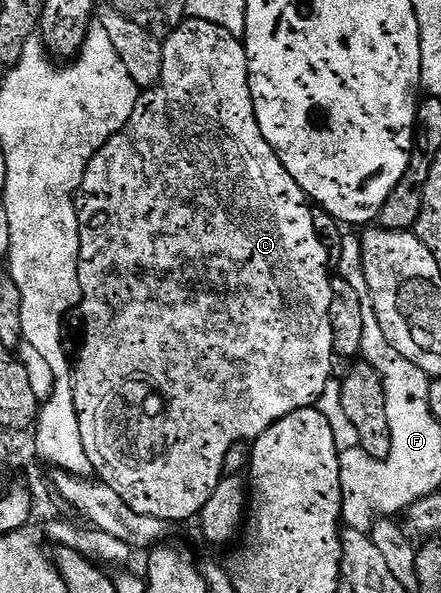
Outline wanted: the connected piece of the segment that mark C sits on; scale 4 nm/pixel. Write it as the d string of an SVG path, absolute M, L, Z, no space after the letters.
M188 16L178 25L169 36L162 38L163 42L163 62L161 63L161 79L152 89L144 89L140 92L137 99L137 107L133 107L133 115L129 123L117 135L113 135L93 155L89 167L83 176L83 182L79 184L77 194L77 208L79 210L79 282L81 283L81 310L83 309L83 346L79 349L79 362L76 360L73 365L73 380L75 383L75 406L79 412L79 422L81 423L81 443L85 443L85 455L89 455L94 476L103 481L137 515L149 515L153 519L161 519L168 523L174 521L187 521L198 518L205 503L209 503L209 495L217 487L217 483L225 475L223 464L225 463L225 451L233 447L233 443L238 441L254 442L273 423L285 419L285 415L293 415L293 411L312 408L318 402L319 396L325 391L325 387L333 379L331 373L331 361L335 357L333 347L333 327L331 326L331 279L332 270L328 266L328 259L325 247L321 245L321 239L317 237L316 228L313 227L312 206L309 198L303 192L302 187L285 171L281 159L269 147L265 135L261 135L261 127L257 123L257 115L253 107L253 99L249 91L249 71L247 70L247 47L240 38L229 35L225 27L217 27L217 23L209 23L205 19L197 19Z

